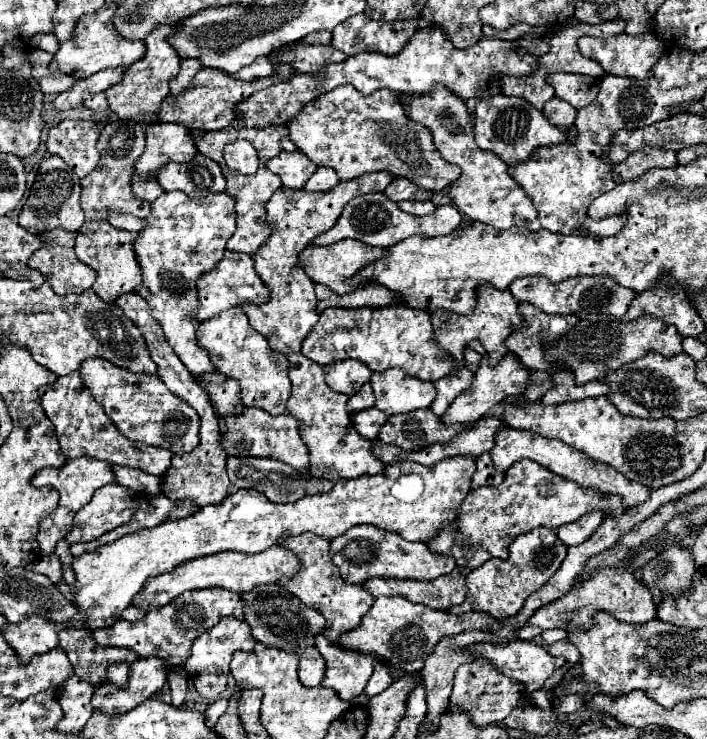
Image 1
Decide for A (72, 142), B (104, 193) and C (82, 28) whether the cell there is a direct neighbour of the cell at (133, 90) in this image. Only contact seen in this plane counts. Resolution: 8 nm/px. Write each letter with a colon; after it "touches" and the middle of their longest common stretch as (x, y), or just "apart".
A: apart
B: touches (130, 119)
C: touches (140, 58)

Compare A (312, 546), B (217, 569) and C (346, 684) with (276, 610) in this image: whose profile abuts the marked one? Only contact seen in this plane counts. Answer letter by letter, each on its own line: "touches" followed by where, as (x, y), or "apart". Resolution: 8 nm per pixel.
A: touches (304, 604)
B: touches (259, 585)
C: touches (322, 655)

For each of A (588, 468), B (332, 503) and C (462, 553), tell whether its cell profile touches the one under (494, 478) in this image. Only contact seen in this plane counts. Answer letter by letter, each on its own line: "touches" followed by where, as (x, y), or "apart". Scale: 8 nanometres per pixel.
A: touches (493, 465)
B: touches (473, 473)
C: touches (490, 484)

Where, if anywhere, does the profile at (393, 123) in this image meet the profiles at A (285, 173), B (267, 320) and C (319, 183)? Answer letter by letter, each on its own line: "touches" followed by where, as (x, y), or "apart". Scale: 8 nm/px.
A: touches (307, 157)
B: touches (369, 172)
C: touches (332, 169)

